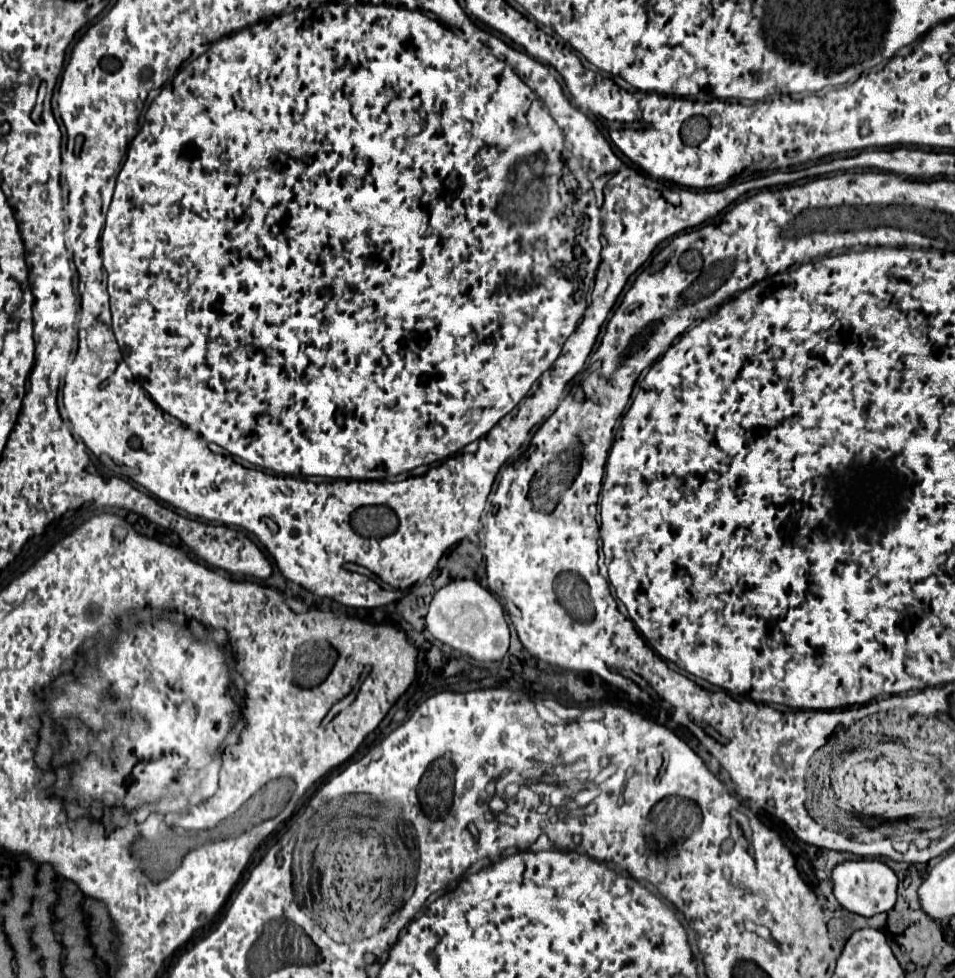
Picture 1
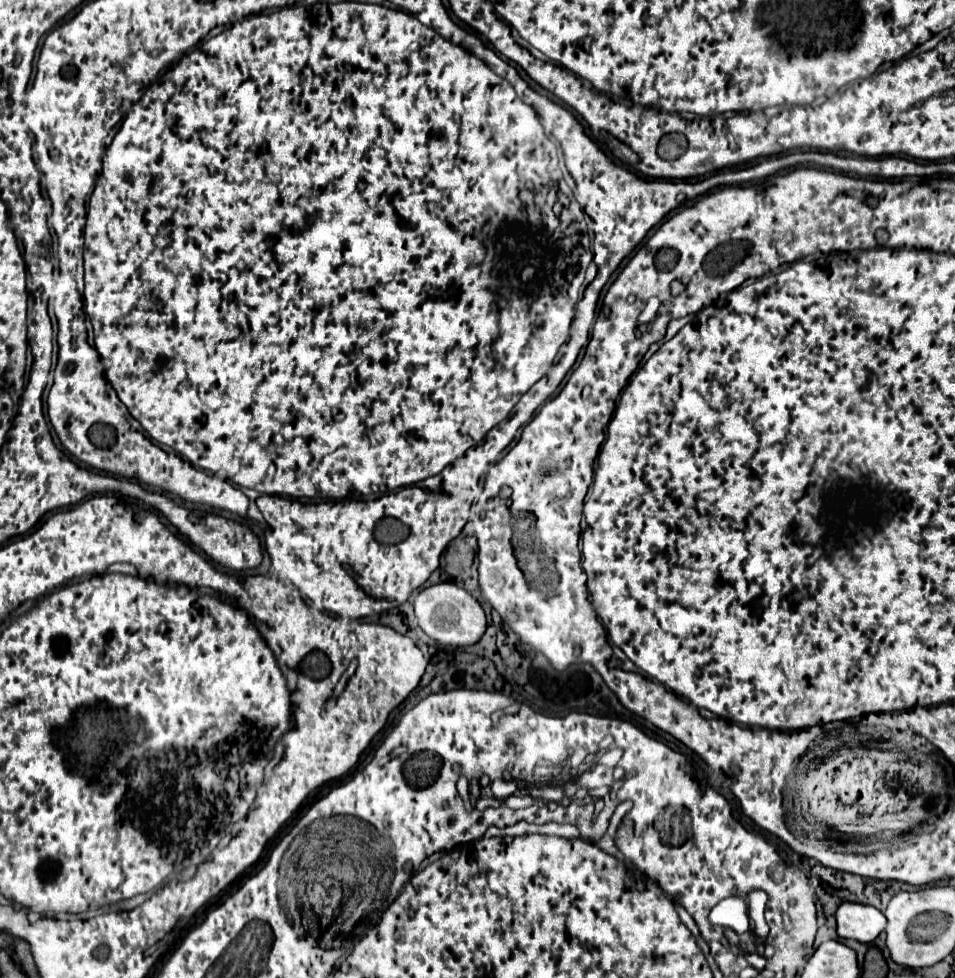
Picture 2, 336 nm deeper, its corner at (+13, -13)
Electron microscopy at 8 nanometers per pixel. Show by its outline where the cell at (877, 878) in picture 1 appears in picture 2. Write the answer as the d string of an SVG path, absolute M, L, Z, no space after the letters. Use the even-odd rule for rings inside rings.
M855 902L841 904L835 916L839 938L853 938L863 944L873 942L887 924L885 916L877 908Z

